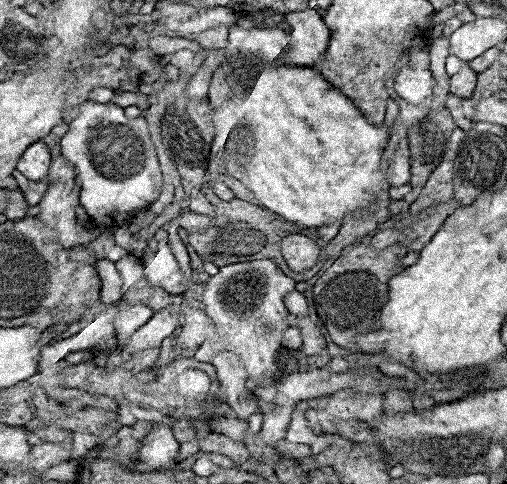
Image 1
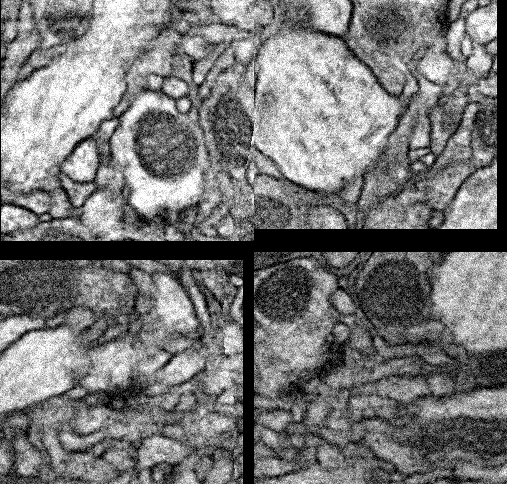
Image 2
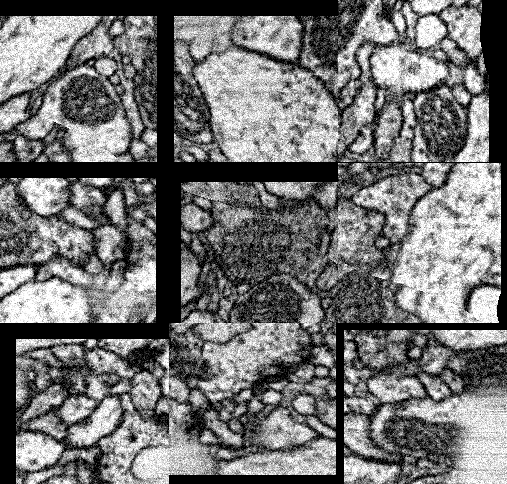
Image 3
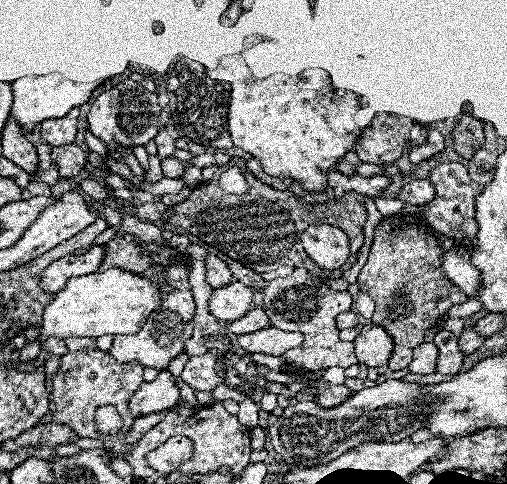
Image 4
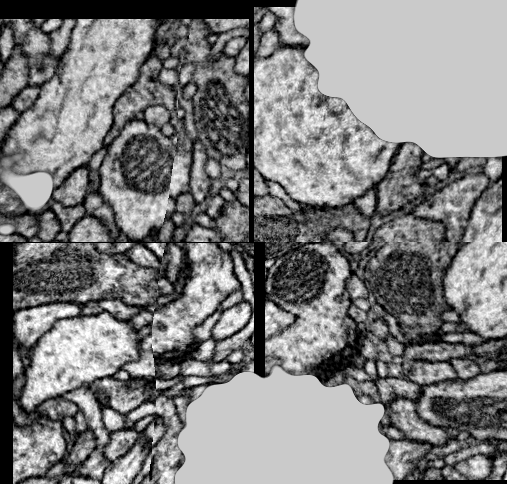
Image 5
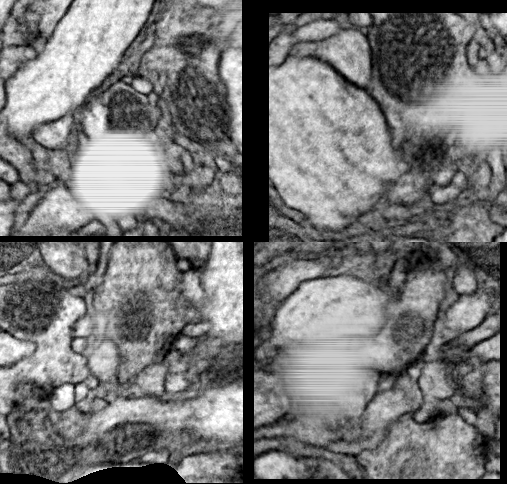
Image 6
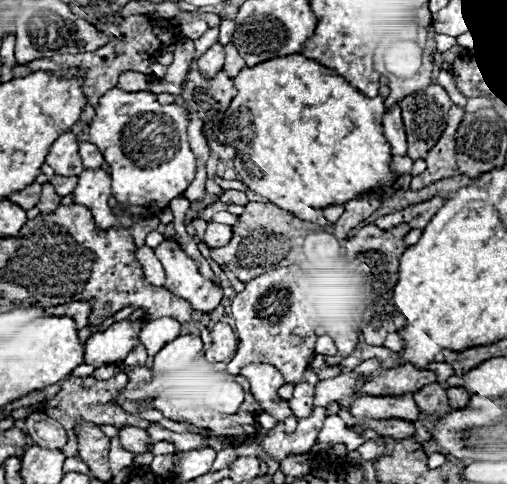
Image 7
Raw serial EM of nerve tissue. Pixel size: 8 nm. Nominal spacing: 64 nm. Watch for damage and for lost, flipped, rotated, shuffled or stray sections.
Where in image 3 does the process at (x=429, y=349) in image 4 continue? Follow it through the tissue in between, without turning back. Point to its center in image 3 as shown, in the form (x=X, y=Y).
(x=393, y=388)

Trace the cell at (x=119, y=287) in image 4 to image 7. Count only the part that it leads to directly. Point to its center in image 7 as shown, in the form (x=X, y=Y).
(x=43, y=352)

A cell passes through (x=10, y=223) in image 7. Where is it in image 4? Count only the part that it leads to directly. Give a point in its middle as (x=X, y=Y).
(x=3, y=192)

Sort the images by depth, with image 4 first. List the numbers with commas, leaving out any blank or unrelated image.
4, 6, 3, 5, 2, 1, 7

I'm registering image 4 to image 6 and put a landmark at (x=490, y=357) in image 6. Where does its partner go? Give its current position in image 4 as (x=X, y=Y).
(x=252, y=351)

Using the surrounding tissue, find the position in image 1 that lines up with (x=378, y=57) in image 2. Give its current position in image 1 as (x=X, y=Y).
(x=357, y=85)

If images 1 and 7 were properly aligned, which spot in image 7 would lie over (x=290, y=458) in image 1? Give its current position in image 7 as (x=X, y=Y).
(x=324, y=456)

